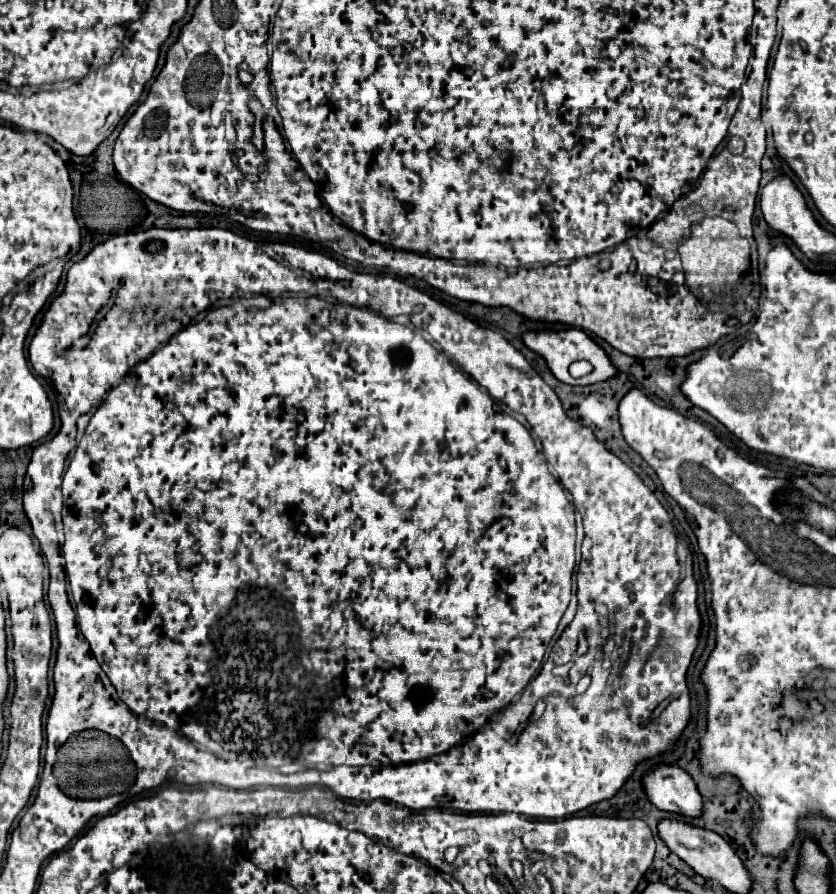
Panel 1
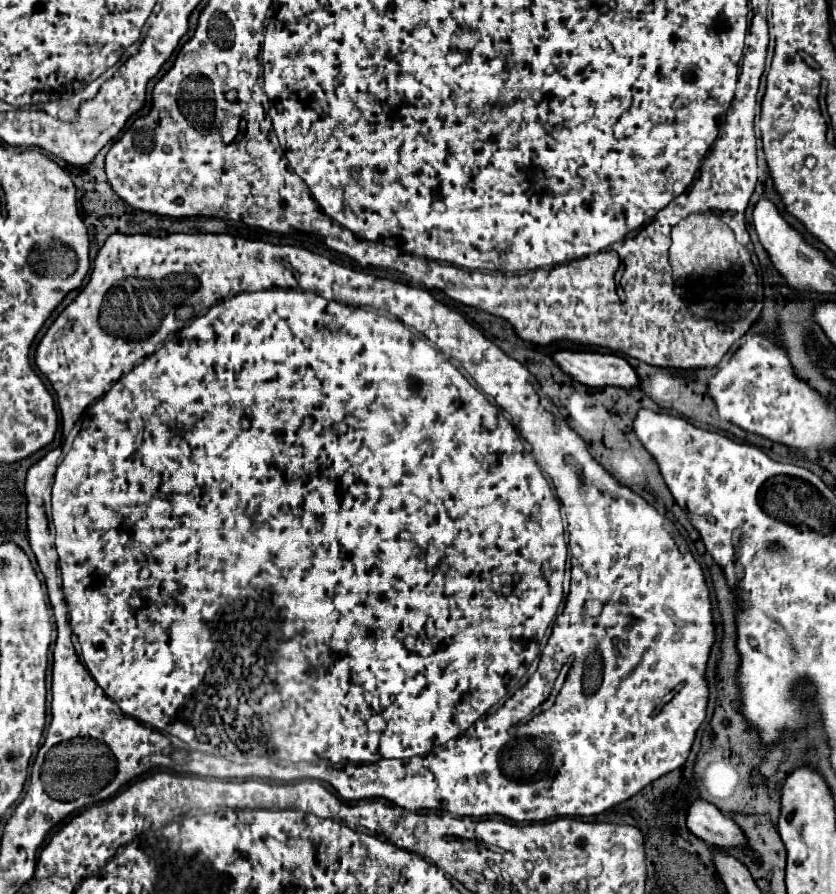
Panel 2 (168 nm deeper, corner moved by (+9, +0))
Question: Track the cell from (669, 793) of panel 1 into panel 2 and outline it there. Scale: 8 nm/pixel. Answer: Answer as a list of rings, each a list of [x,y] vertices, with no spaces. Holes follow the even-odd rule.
[[[692,800],[686,808],[686,826],[688,830],[708,842],[710,846],[730,848],[730,846],[744,846],[744,834],[726,814],[722,814],[714,804],[706,800]]]

